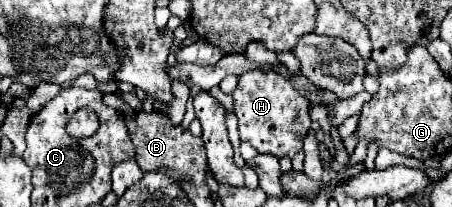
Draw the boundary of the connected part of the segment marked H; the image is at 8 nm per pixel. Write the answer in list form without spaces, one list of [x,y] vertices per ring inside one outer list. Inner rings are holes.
[[[247,71],[239,77],[235,91],[231,93],[235,115],[239,119],[241,141],[251,143],[259,153],[269,153],[275,157],[295,157],[303,149],[303,139],[311,127],[309,107],[311,103],[293,89],[285,79],[277,79],[273,71]]]

